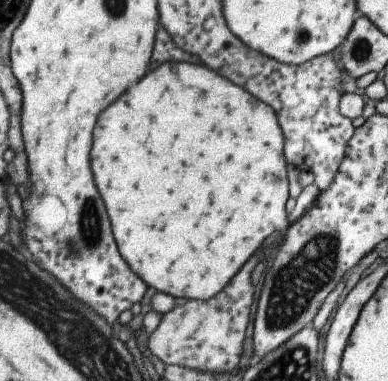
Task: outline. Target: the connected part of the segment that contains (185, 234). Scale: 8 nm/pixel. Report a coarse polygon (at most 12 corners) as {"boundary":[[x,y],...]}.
{"boundary":[[161,63],[91,131],[113,239],[205,301],[289,224],[271,107]]}

